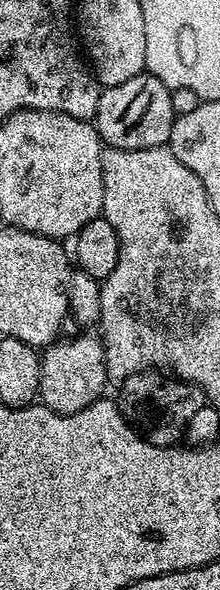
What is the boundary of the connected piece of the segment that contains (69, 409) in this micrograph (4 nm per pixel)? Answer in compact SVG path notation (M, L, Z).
M97 334L78 335L75 339L59 338L41 352L40 358L42 368L38 399L41 406L52 409L58 415L71 415L80 413L80 409L88 409L88 405L103 398L105 391L102 390L108 386L106 358L102 340Z

